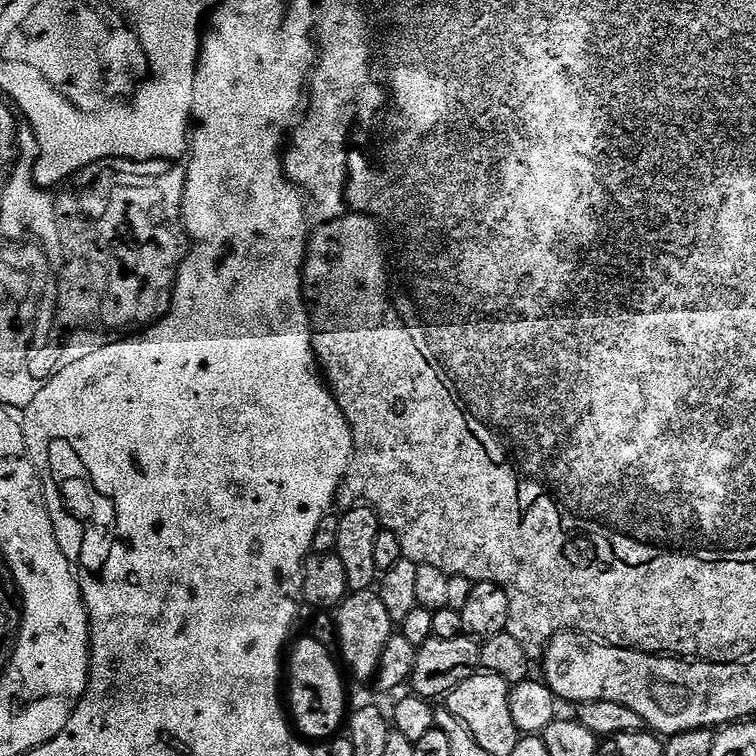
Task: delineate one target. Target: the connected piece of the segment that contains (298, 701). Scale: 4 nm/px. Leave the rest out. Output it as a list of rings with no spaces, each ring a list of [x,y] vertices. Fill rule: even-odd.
[[[312,636],[294,644],[291,645],[290,655],[286,660],[286,700],[287,703],[288,700],[292,703],[290,716],[294,724],[294,719],[296,719],[296,724],[300,727],[302,735],[316,740],[312,742],[324,742],[324,739],[327,741],[329,738],[335,737],[341,731],[346,720],[344,680],[340,677],[341,665],[334,652],[334,657],[332,657],[331,650],[322,641],[315,640]],[[335,659],[338,665],[336,665]]]

